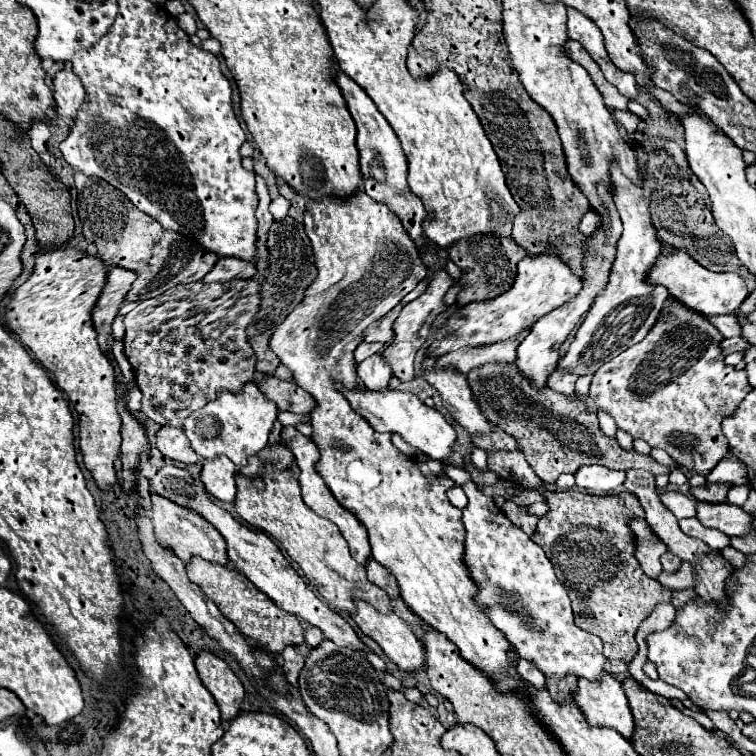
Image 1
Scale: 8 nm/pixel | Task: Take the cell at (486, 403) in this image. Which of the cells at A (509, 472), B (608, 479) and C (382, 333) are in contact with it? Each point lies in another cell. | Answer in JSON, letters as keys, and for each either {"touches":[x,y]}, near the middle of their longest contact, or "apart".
{"A":{"touches":[530,466]},"B":{"touches":[599,465]},"C":"apart"}

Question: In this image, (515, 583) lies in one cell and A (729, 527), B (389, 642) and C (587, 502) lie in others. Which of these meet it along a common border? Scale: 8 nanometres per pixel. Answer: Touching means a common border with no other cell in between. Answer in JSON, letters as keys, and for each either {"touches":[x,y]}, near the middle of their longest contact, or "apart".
{"A":"apart","B":"apart","C":{"touches":[569,598]}}

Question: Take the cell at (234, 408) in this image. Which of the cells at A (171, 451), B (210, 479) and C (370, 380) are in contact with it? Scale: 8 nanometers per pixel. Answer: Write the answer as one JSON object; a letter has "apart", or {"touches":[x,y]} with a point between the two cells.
{"A":{"touches":[190,443]},"B":{"touches":[226,457]},"C":"apart"}

